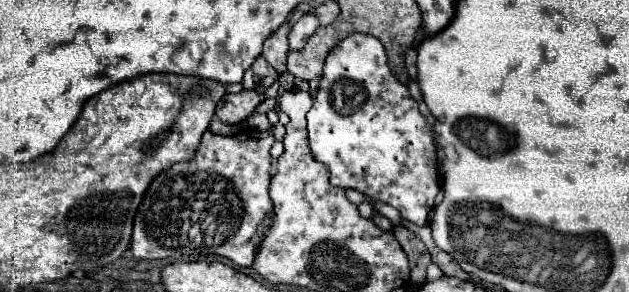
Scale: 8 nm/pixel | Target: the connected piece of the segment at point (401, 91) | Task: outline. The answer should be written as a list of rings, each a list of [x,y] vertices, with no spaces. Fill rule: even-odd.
[[[353,33],[331,49],[323,65],[319,91],[313,99],[313,107],[307,113],[307,131],[309,149],[315,161],[327,167],[331,185],[345,191],[357,189],[381,203],[389,203],[401,213],[403,219],[411,221],[413,225],[427,225],[429,211],[433,209],[435,197],[439,193],[433,129],[419,113],[417,101],[409,95],[409,89],[393,77],[387,65],[387,53],[379,39],[367,33]]]

